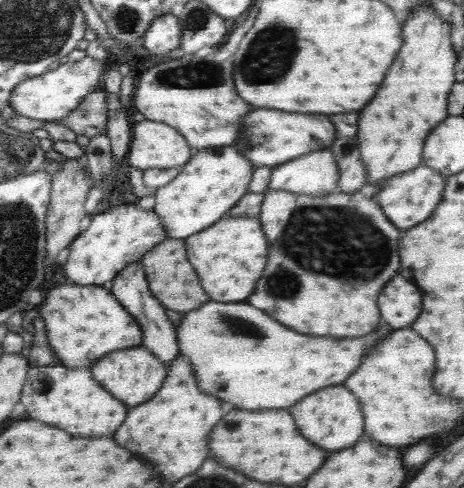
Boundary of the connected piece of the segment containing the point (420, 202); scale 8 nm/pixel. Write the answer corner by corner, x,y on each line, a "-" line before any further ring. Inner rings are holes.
421,164
407,172
386,178
374,195
370,193
370,197
380,206
385,218
402,231
423,222
431,214
441,198
444,186
445,181
441,174

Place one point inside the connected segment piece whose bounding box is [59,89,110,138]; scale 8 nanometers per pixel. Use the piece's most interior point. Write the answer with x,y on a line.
91,118

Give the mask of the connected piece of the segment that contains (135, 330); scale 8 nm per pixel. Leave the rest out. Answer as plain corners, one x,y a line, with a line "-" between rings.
72,282
47,289
45,306
39,309
40,316
46,322
50,345
60,360
59,364
69,368
85,368
92,366
94,362
118,350
142,346
143,330
137,320
121,306
121,302
110,291
107,285
83,286

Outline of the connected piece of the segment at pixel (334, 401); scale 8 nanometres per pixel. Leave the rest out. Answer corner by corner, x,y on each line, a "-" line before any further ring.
342,384
323,387
301,398
295,406
289,408
289,414
293,416
293,422
299,434
323,450
349,448
363,434
363,428
361,428
363,416
359,410
359,402

